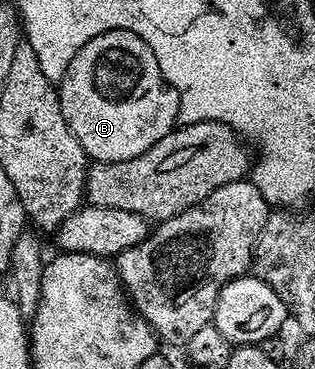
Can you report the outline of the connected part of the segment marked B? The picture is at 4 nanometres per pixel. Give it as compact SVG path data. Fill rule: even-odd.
M109 30L105 34L85 42L85 46L77 48L75 57L67 63L65 74L62 80L58 81L57 87L61 102L61 114L65 114L65 122L69 126L69 130L73 130L73 134L77 138L77 142L81 142L85 154L92 161L101 164L125 162L129 158L137 158L137 154L145 154L145 150L149 150L149 146L153 146L153 142L161 142L161 138L165 138L165 134L172 132L179 124L179 95L177 90L161 74L161 66L157 66L157 58L153 58L153 50L149 50L149 46L145 46L145 42L141 42L141 38L137 38L137 34L133 34L129 30Z

